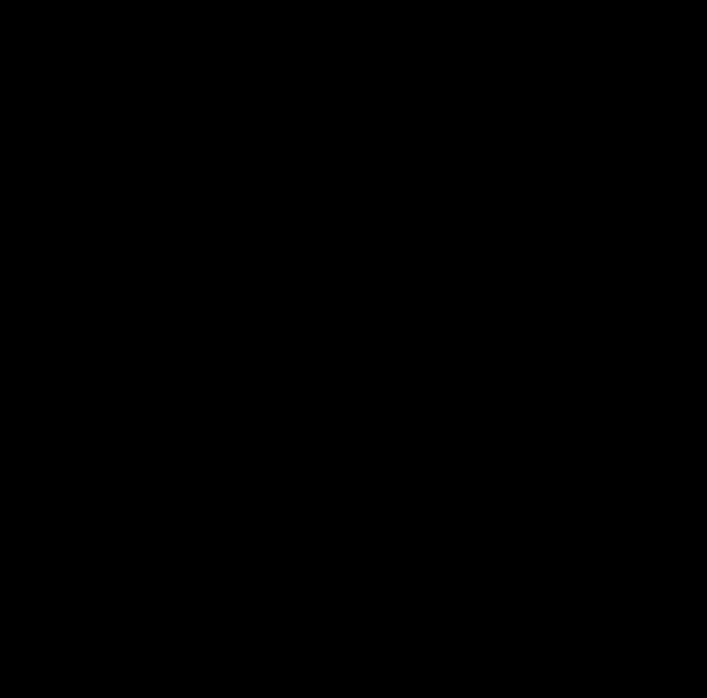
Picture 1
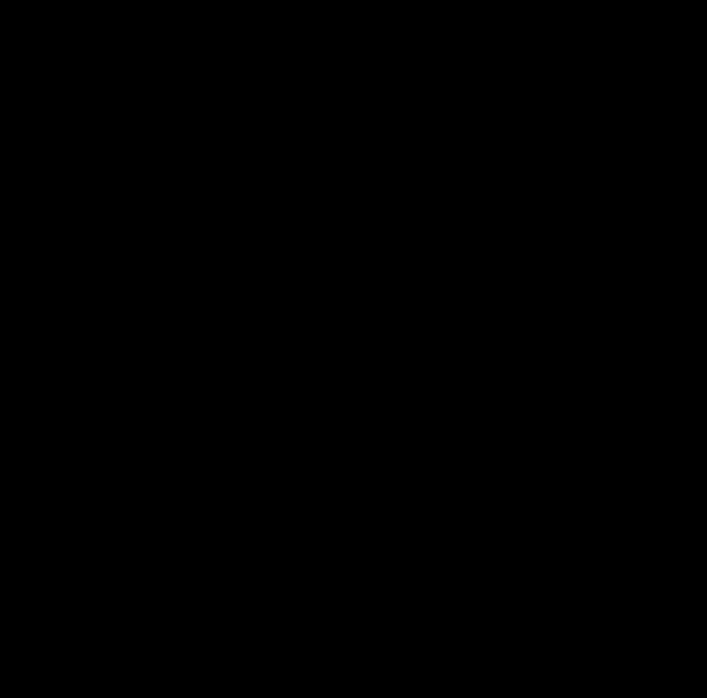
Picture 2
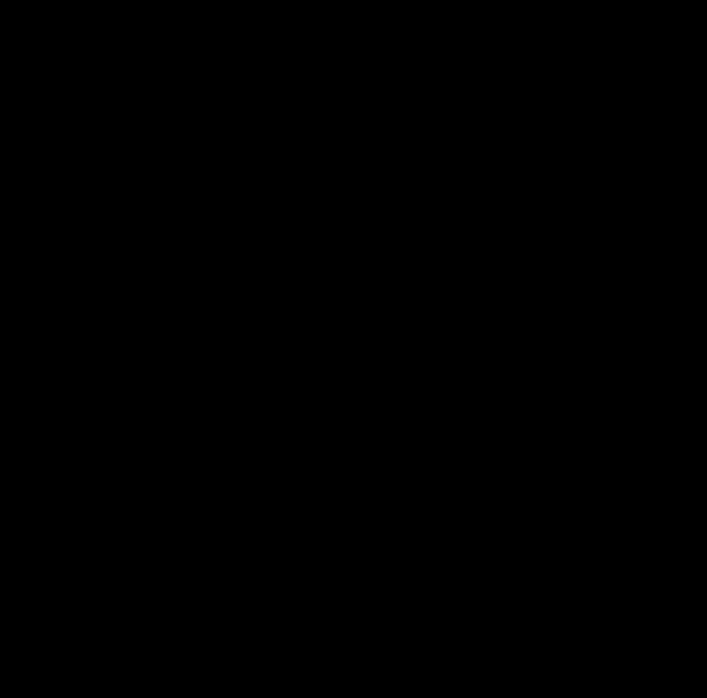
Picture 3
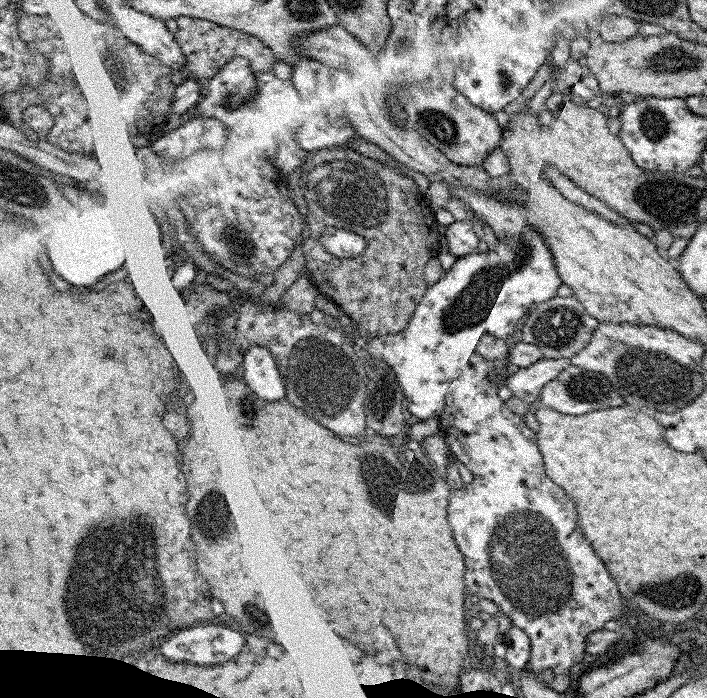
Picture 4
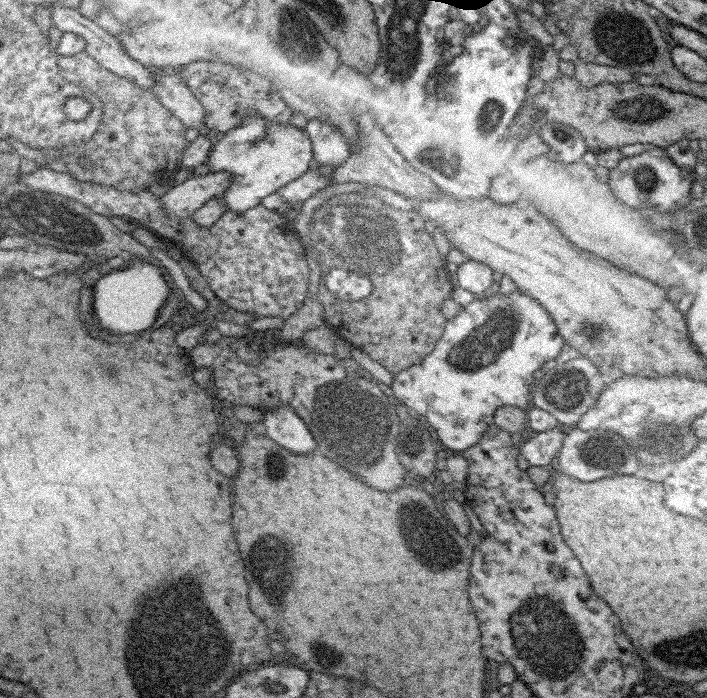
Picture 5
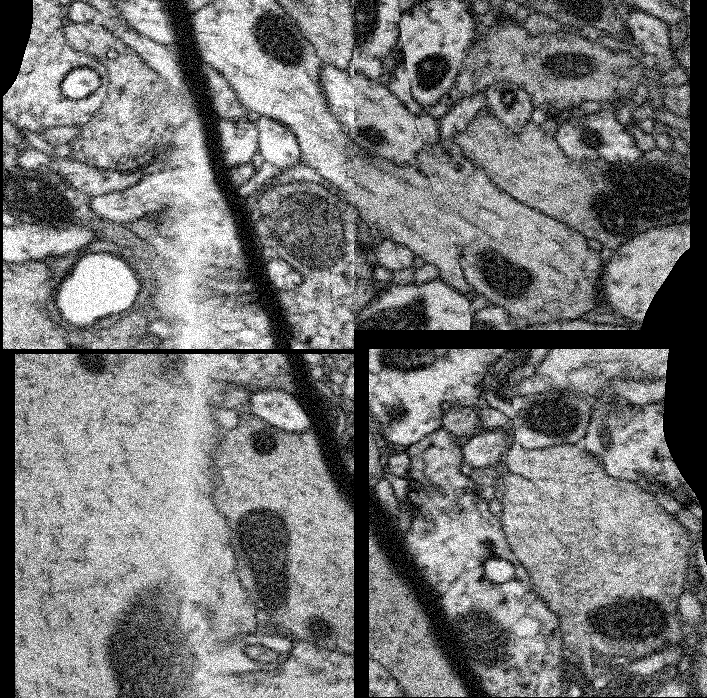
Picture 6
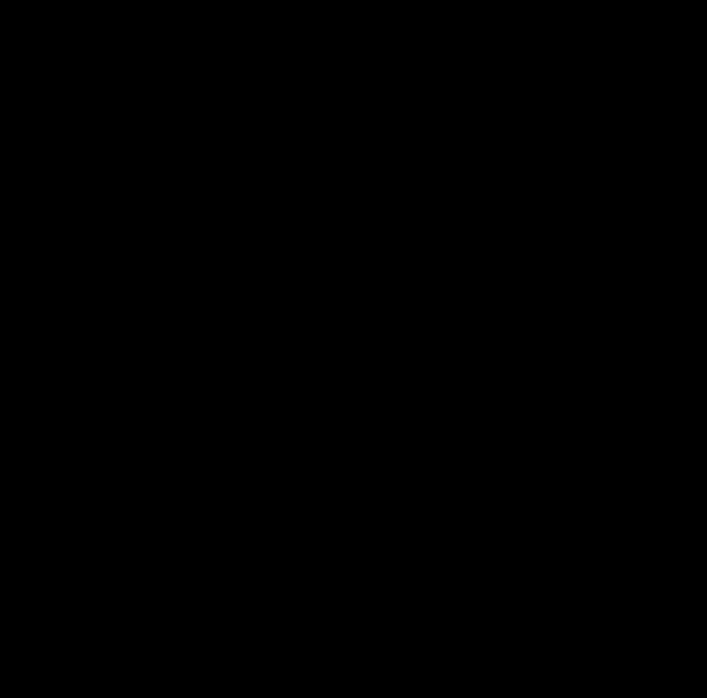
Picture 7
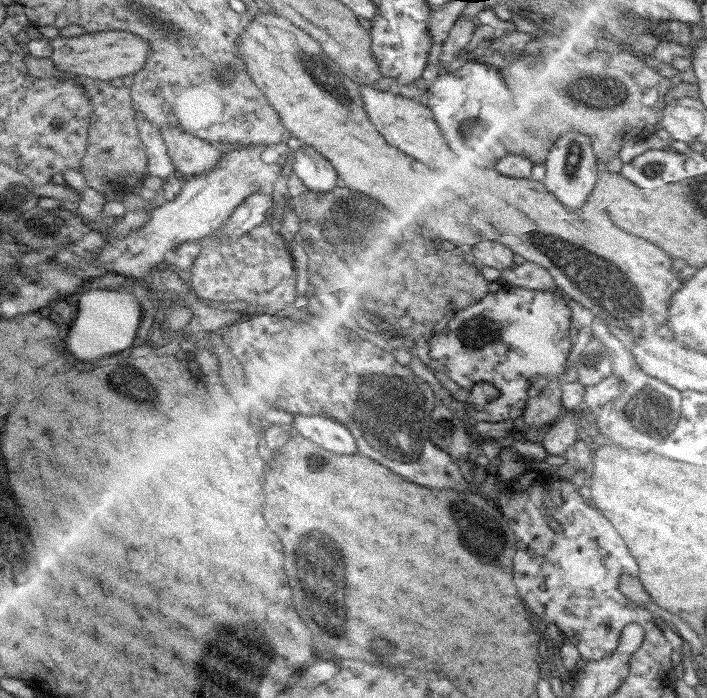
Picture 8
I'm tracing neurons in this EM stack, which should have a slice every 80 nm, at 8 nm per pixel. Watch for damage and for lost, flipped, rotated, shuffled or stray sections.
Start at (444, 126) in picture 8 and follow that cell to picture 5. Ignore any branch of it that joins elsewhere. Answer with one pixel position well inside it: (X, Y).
(480, 90)

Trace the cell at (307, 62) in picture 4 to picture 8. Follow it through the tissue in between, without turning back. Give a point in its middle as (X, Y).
(318, 172)

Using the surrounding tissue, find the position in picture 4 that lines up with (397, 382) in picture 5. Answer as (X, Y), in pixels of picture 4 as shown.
(370, 343)

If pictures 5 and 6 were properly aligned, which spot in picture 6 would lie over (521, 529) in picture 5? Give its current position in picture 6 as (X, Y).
(462, 527)

